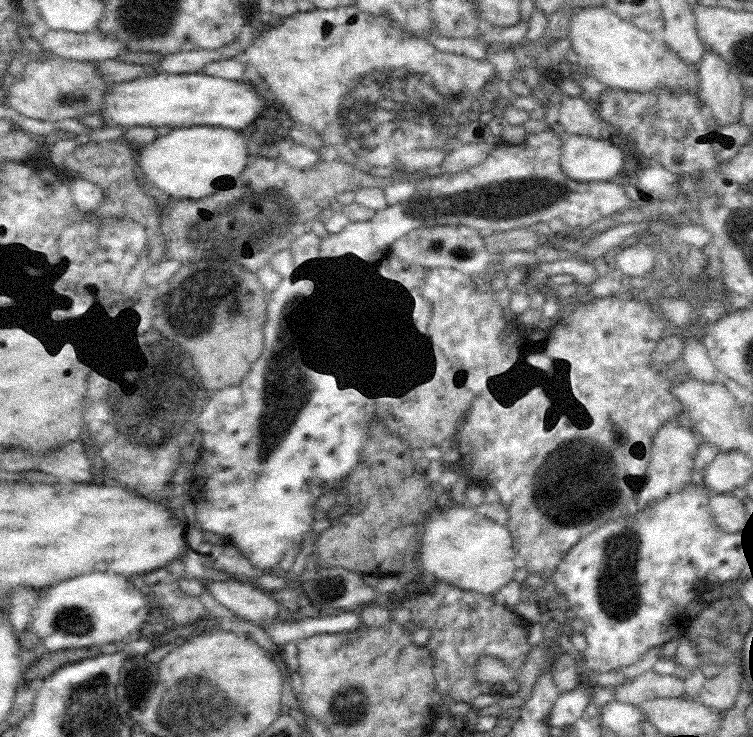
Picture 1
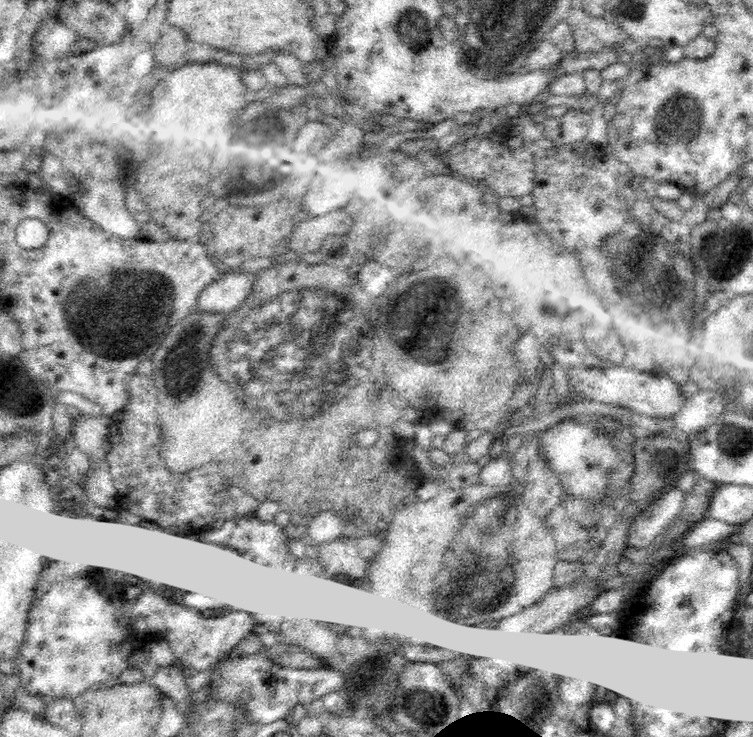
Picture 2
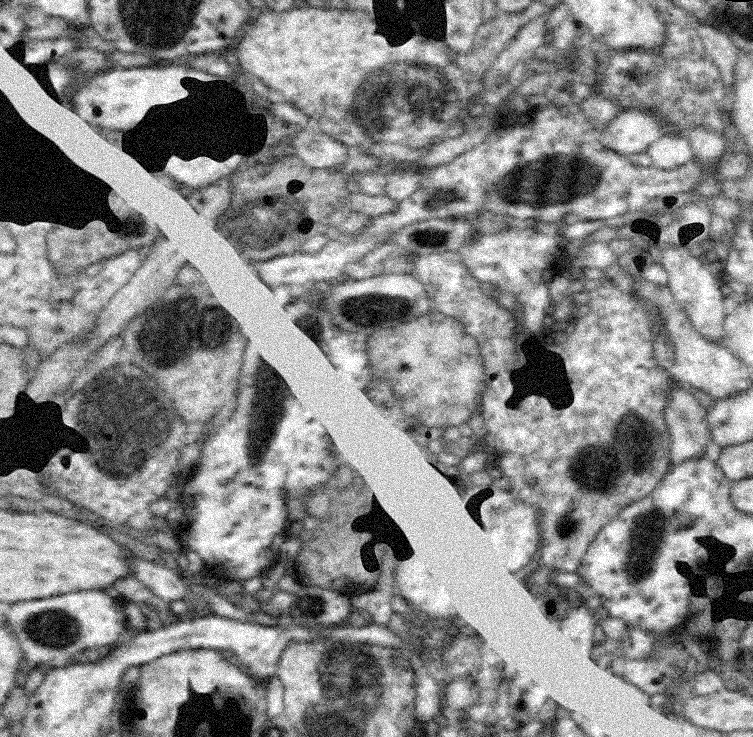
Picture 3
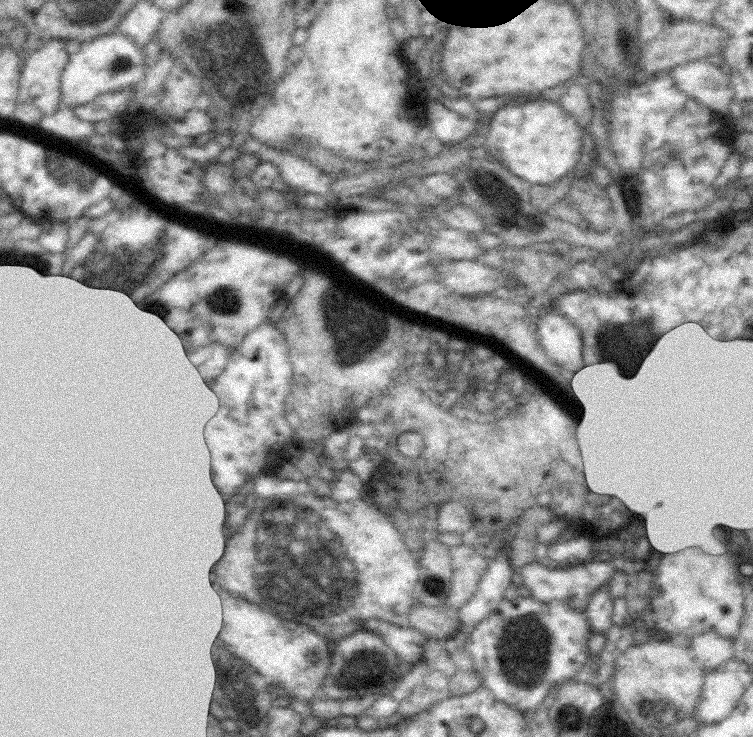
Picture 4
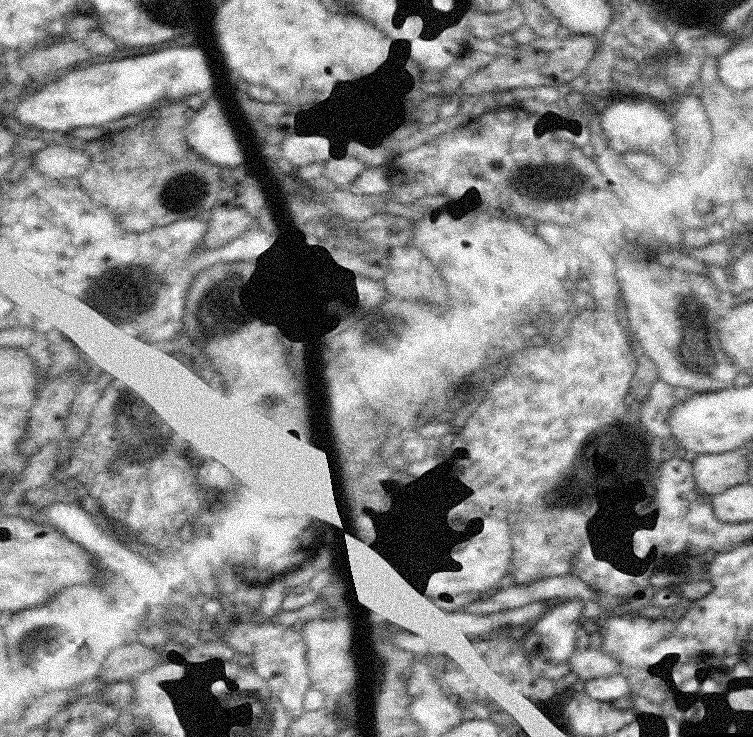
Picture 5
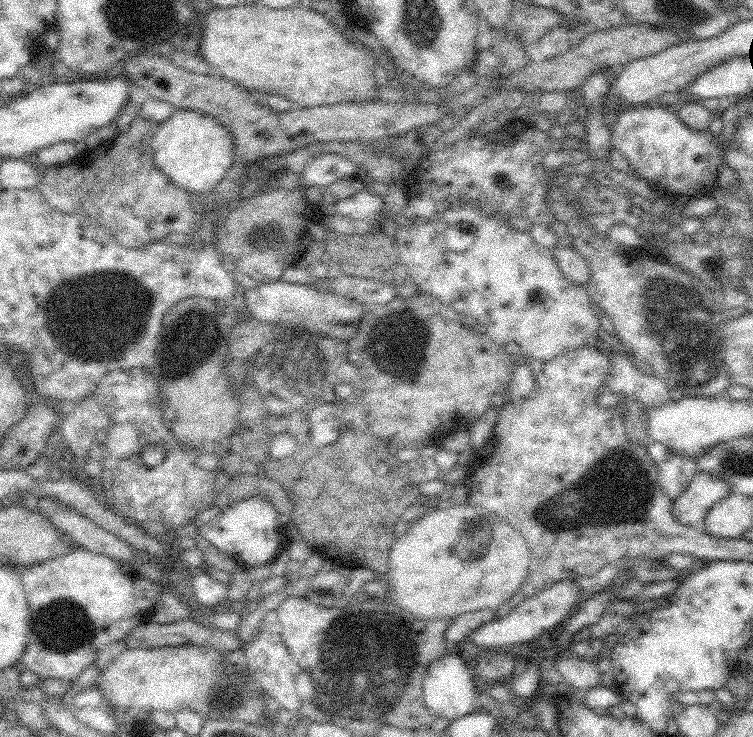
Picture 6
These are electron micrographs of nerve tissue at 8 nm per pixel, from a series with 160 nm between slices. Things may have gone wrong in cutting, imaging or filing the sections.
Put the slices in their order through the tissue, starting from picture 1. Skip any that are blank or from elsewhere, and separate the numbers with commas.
1, 3, 5, 6, 2, 4

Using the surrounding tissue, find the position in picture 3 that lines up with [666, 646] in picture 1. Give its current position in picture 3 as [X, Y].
[682, 631]

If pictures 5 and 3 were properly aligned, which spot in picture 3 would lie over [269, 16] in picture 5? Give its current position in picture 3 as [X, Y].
[288, 27]

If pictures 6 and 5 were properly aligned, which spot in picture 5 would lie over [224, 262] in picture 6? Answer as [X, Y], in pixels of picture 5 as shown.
[265, 235]

